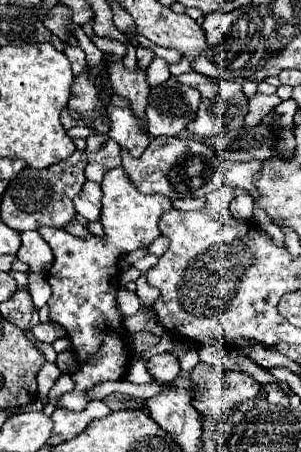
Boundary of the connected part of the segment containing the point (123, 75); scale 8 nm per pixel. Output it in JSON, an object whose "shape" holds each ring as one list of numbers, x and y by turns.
{"shape":[[110,56,108,74,110,74,112,94,122,96,128,102,130,110,140,122,140,128,146,132,146,126,148,126,146,106,148,106,148,92,150,92,150,86,146,82,146,72,142,68,136,68,134,72,130,72,128,68,124,68,122,58]]}

